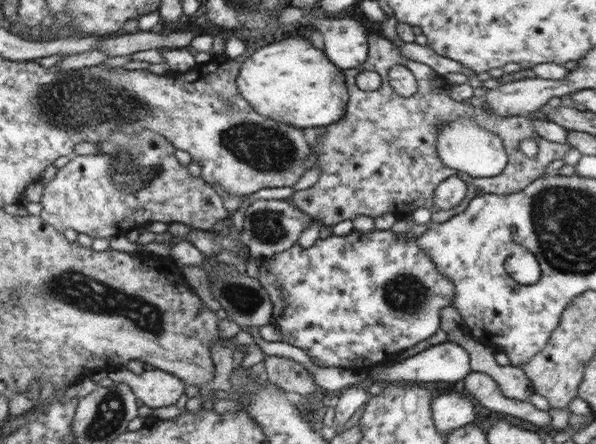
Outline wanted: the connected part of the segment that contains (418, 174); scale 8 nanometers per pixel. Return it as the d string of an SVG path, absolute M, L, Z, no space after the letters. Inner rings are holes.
M372 34L372 37L368 40L368 58L366 62L359 64L358 67L342 71L346 81L347 92L350 94L350 101L344 111L344 116L335 123L327 125L318 143L311 145L312 152L316 152L317 161L314 166L314 172L318 175L318 178L312 186L295 191L288 199L292 206L300 209L313 219L319 220L322 225L332 226L341 220L352 220L357 215L364 215L373 219L386 212L393 213L396 218L403 218L412 216L412 212L420 207L431 210L431 222L443 223L451 219L452 216L466 210L468 202L474 199L476 195L482 193L508 195L526 188L532 181L544 175L542 169L544 166L548 166L554 160L564 158L564 154L569 148L568 143L553 143L552 141L544 141L534 137L533 140L535 140L538 150L536 154L526 156L519 149L520 143L526 138L526 132L524 132L524 128L518 128L518 130L522 130L522 137L520 137L518 130L515 129L515 118L517 115L500 118L490 111L485 111L484 102L480 100L478 92L466 101L454 102L449 96L450 85L444 82L443 76L434 75L434 71L427 64L404 58L401 55L401 50L384 37L381 38ZM396 64L402 64L402 66L408 68L417 82L416 93L408 96L408 98L401 98L395 94L388 84L386 74L388 69L396 66ZM362 70L381 78L381 86L378 90L362 92L356 87L354 77ZM468 116L480 128L489 130L489 132L493 132L493 134L497 134L501 138L507 161L505 167L496 176L472 178L472 176L468 176L468 173L448 168L439 158L435 144L441 128L458 117L462 117L462 122L464 123L464 117ZM452 174L460 178L467 187L464 197L450 209L441 210L432 207L432 192L434 192L436 185L448 178L448 176L452 176Z

